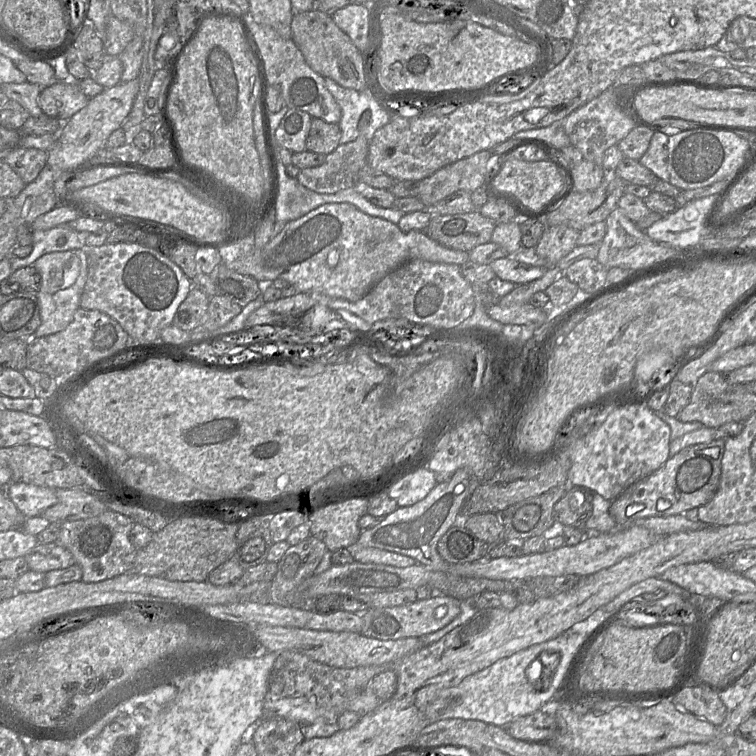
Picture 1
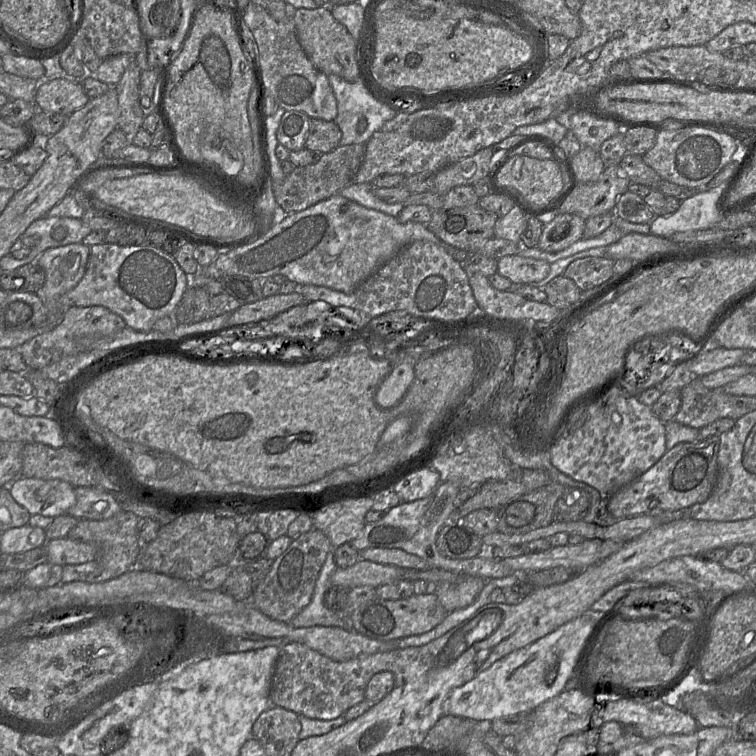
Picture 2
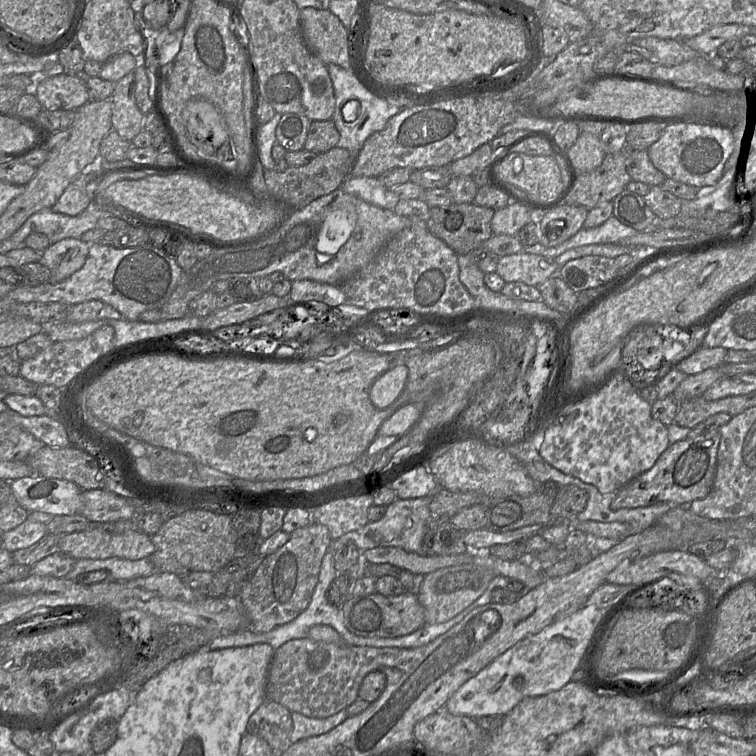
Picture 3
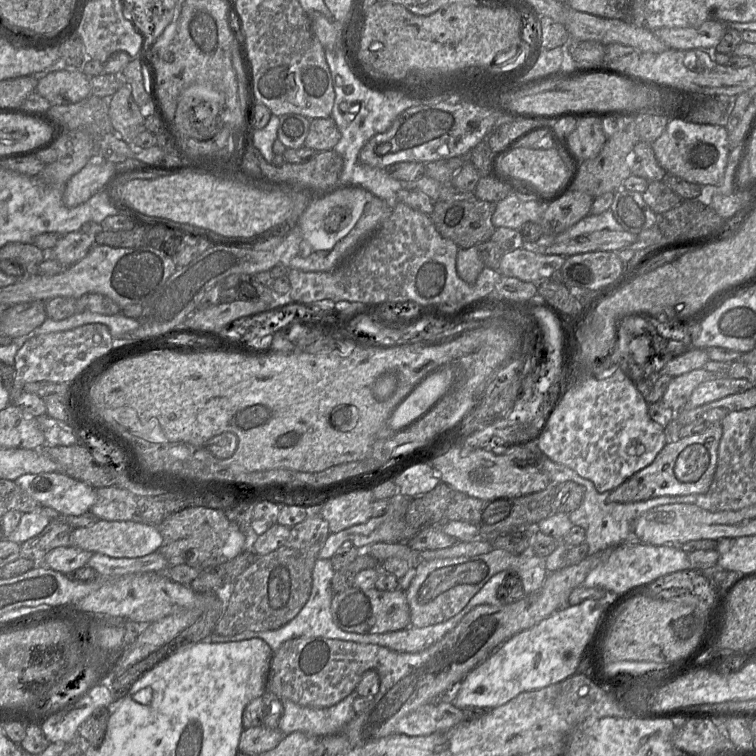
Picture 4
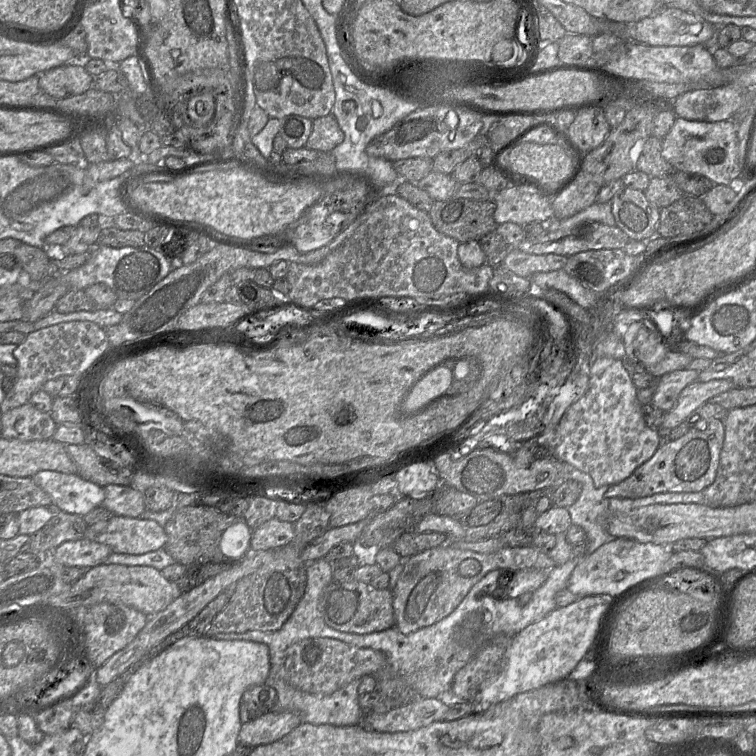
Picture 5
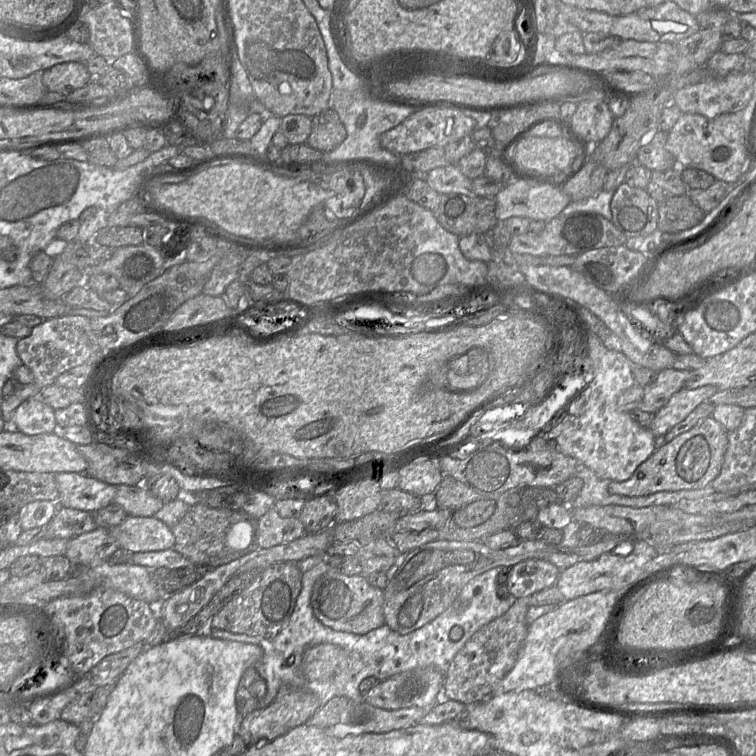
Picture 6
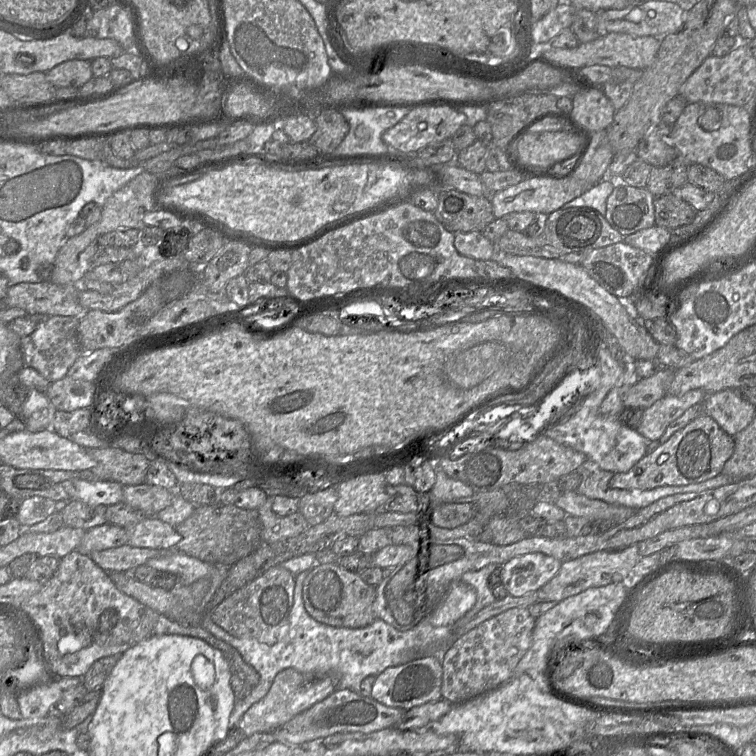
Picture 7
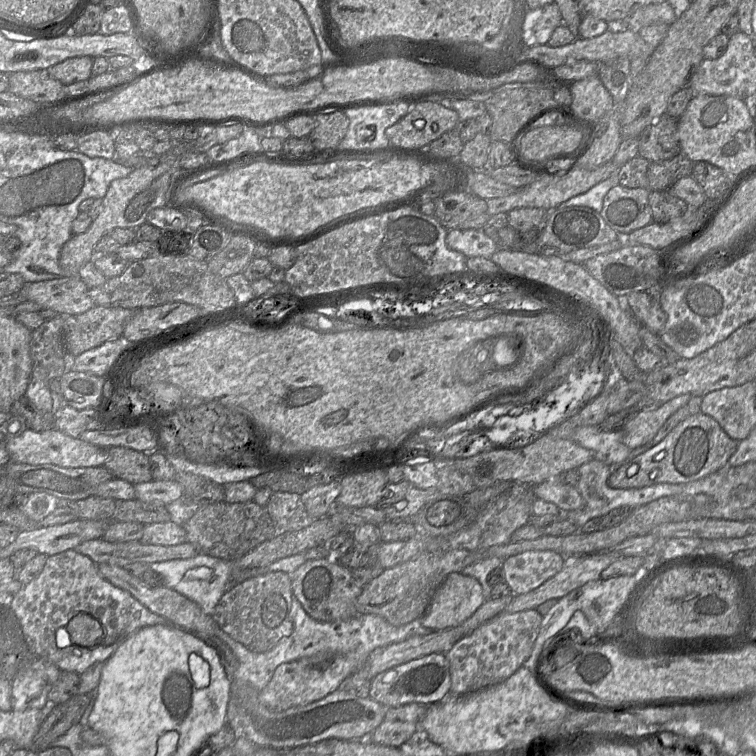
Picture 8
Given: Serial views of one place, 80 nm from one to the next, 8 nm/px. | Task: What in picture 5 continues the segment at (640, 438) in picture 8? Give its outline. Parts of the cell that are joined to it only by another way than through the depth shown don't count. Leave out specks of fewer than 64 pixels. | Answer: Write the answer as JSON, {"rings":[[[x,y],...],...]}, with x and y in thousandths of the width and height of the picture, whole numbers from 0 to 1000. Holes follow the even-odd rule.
{"rings":[[[963,501],[937,505],[921,504],[909,509],[899,520],[892,538],[878,546],[876,565],[890,567],[939,526],[960,519],[974,509]]]}

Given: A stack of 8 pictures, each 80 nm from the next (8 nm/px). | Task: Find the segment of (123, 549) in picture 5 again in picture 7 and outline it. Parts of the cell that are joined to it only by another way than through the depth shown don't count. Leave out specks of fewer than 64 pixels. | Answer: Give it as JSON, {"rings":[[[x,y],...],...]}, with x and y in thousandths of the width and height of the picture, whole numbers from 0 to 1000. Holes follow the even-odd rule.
{"rings":[[[206,683],[193,684],[165,700],[169,708],[168,720],[185,725],[231,728],[231,722],[241,712],[231,697]]]}

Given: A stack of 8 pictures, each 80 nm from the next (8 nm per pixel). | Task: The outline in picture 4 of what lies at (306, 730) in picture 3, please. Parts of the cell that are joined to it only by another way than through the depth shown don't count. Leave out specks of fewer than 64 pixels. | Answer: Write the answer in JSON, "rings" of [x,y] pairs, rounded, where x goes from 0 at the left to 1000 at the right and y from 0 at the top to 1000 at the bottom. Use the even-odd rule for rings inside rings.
{"rings":[[[468,914],[446,931],[431,937],[401,934],[382,925],[370,923],[374,943],[370,948],[369,966],[376,972],[390,967],[415,974],[451,970],[456,959],[472,946],[467,938],[471,922]]]}

